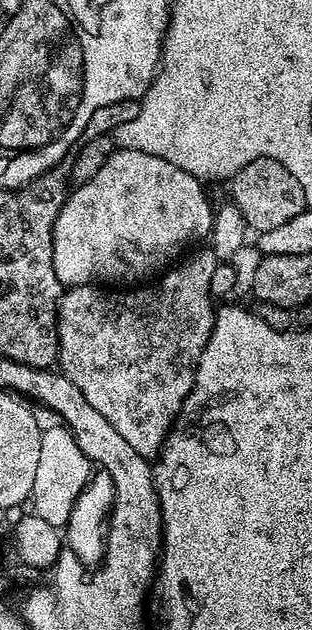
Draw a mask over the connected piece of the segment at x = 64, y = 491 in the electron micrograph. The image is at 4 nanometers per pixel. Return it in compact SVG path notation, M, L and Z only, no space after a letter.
M63 425L45 429L41 441L40 462L29 498L30 504L33 503L32 512L58 529L64 528L77 497L90 480L92 469L88 457L78 447L70 429Z

